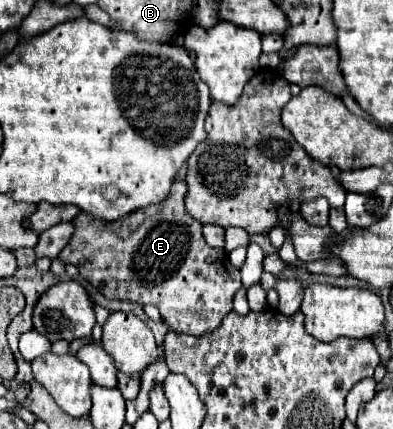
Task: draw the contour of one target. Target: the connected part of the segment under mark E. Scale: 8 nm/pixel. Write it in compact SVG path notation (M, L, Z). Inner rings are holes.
M175 182L167 202L159 206L147 206L129 214L127 218L119 218L119 222L103 222L99 218L91 218L89 214L77 214L73 218L73 236L69 244L61 250L61 264L73 264L79 268L79 274L91 282L105 298L111 300L129 300L135 304L155 304L161 312L161 320L175 332L203 336L211 334L223 318L231 312L231 298L235 290L239 290L239 270L231 266L225 252L213 250L201 232L201 224L191 218L185 210L185 194L187 186L183 182Z

